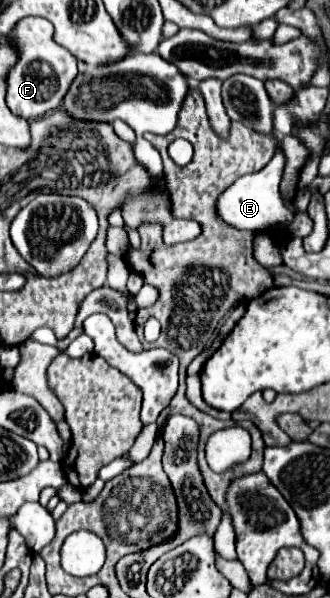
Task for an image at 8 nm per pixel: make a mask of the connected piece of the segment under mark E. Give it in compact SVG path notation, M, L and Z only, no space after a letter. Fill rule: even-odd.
M278 150L276 156L270 160L270 164L266 164L258 174L238 178L228 190L222 192L222 196L218 198L218 204L216 204L218 216L228 226L234 226L238 230L252 230L252 232L288 226L292 222L294 214L290 208L286 208L286 204L278 192L282 168L284 168L284 156L282 156L282 150Z

